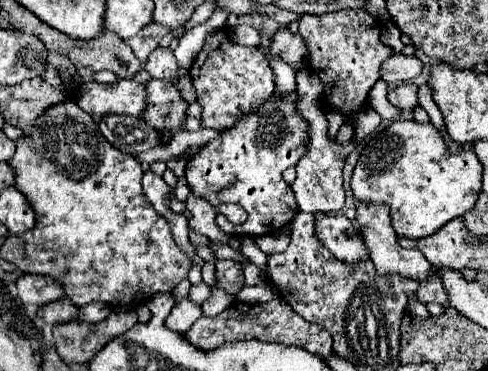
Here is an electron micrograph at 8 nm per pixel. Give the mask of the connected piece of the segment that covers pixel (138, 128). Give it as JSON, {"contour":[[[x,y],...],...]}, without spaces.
{"contour":[[[105,114],[99,120],[99,130],[109,140],[109,144],[133,156],[147,152],[161,142],[159,134],[153,128],[145,126],[139,118],[133,116]]]}

